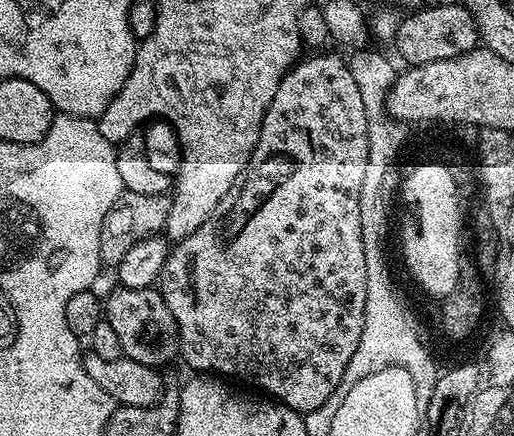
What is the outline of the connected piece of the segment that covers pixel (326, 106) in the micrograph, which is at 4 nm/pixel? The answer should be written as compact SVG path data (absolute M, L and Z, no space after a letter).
M311 53L311 56L300 58L298 62L288 71L287 76L279 83L277 93L273 93L273 101L269 105L269 109L263 118L263 124L259 130L259 140L253 149L253 153L249 157L249 161L245 165L242 175L239 176L237 182L231 186L229 193L225 193L221 197L221 201L217 205L217 209L213 209L213 213L209 213L209 217L200 227L189 237L178 240L170 248L167 260L163 266L163 272L159 274L157 289L163 295L165 305L169 305L169 313L175 322L175 329L179 337L179 355L192 368L195 373L214 373L219 377L228 377L232 375L235 379L244 379L247 383L252 383L255 387L260 387L264 396L270 397L272 400L285 404L289 409L300 413L317 410L321 405L325 405L325 401L329 401L329 397L337 389L337 385L343 380L345 369L349 365L349 361L353 361L353 353L357 353L357 345L361 341L361 329L365 325L365 249L361 245L361 185L365 185L365 165L371 161L371 144L373 142L369 134L369 124L367 122L367 99L361 93L361 89L357 85L357 81L353 77L349 63L346 63L339 55L319 55L323 53Z

